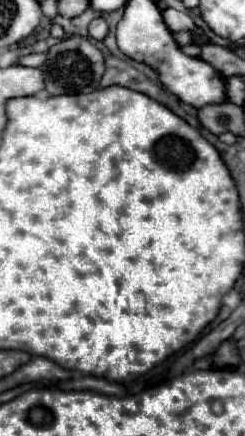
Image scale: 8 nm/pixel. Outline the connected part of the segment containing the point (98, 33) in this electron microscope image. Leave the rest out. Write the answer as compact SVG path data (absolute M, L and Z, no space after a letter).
M102 18L92 20L92 24L90 24L90 36L92 36L94 40L104 40L106 32L108 32L108 24L106 24Z

